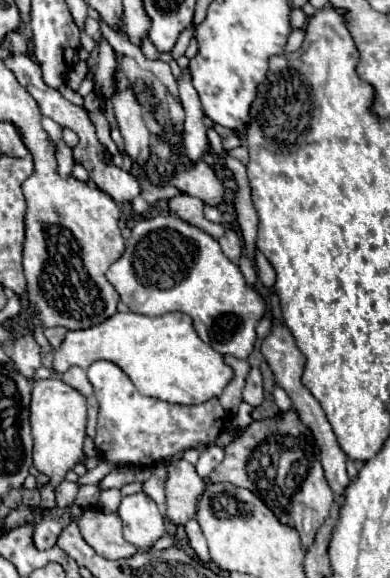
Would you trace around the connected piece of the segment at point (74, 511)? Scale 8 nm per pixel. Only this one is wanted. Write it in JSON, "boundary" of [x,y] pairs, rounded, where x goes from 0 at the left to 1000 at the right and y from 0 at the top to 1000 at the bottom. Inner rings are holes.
{"boundary":[[[182,872],[167,879],[146,879],[146,875],[131,879],[131,889],[115,889],[90,913],[90,931],[85,931],[90,945],[100,952],[136,948],[146,941],[146,931],[151,931],[162,910],[172,910],[172,903],[197,903],[208,886],[213,886],[213,879],[197,872]]]}

